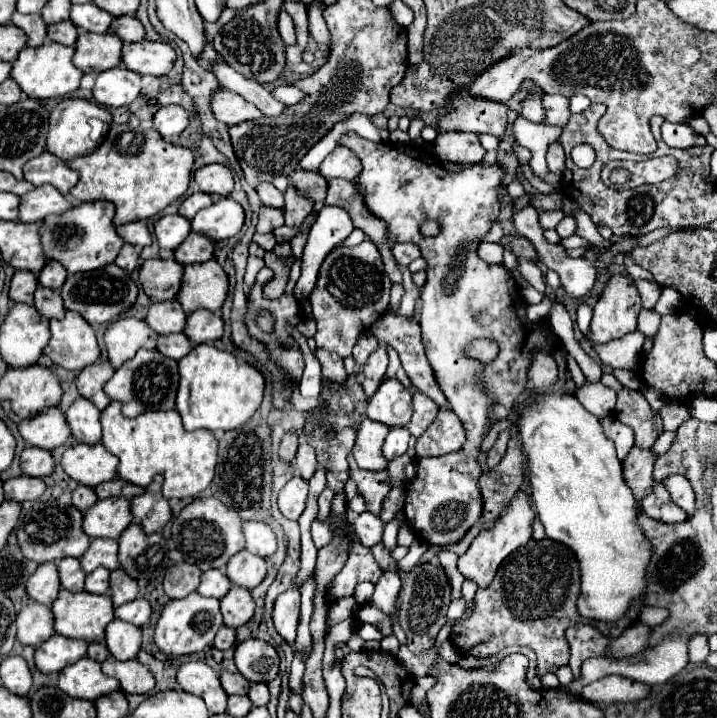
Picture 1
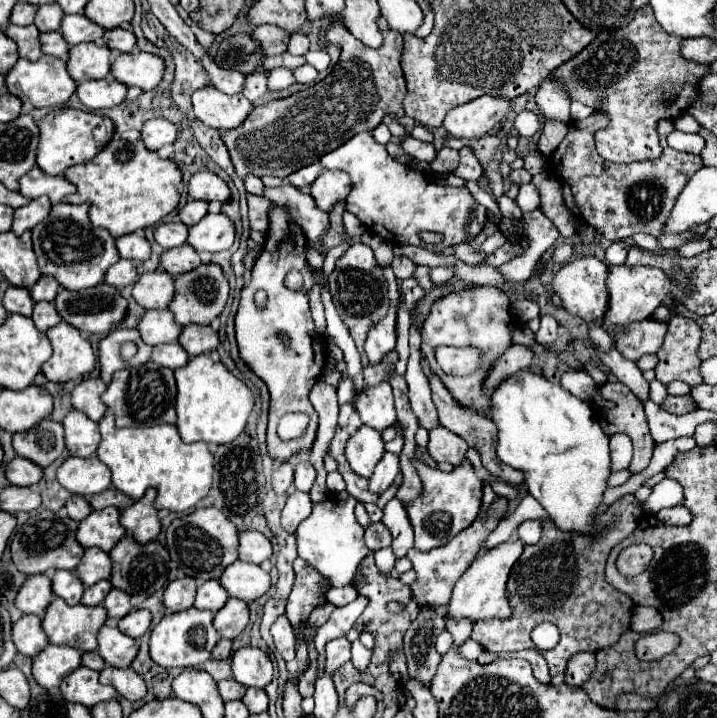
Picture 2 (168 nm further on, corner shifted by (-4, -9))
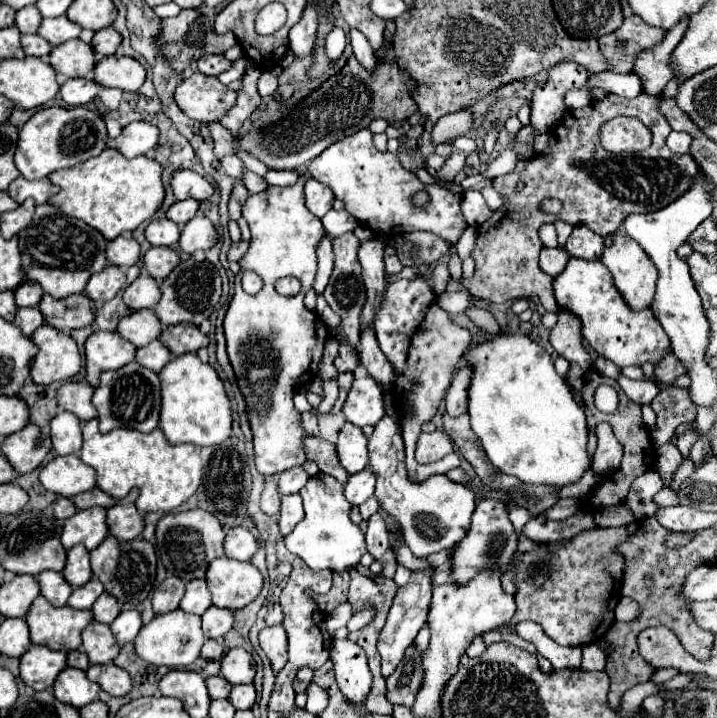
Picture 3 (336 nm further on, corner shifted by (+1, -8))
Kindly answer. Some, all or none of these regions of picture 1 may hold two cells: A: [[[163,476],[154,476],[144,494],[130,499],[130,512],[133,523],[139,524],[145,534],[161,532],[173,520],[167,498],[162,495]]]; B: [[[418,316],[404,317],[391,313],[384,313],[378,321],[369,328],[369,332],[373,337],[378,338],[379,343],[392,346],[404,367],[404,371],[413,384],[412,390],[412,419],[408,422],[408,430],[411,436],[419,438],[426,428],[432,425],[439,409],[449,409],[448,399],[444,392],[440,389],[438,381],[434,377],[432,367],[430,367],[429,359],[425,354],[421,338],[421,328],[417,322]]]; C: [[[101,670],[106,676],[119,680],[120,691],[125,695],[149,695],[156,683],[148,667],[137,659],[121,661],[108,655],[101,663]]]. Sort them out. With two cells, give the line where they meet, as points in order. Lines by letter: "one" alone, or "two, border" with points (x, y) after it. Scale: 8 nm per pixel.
A: one
B: two, border (413, 390), (420, 390), (425, 393), (439, 408)
C: one

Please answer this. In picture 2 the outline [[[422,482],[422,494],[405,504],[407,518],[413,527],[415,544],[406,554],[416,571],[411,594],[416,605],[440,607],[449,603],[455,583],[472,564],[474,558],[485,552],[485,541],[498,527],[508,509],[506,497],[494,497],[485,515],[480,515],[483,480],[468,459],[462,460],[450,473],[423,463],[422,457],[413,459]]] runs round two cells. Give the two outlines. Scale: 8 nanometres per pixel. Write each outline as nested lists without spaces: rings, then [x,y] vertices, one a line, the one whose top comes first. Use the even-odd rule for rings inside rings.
[[[422,457],[414,458],[413,465],[420,475],[423,489],[417,499],[405,504],[405,509],[415,534],[413,547],[419,551],[430,551],[445,546],[445,542],[465,531],[478,517],[484,481],[477,476],[475,467],[468,459],[462,460],[450,473],[426,465]]]
[[[494,497],[486,514],[479,514],[465,531],[449,539],[449,542],[445,542],[445,546],[430,551],[419,551],[413,546],[409,548],[405,557],[412,562],[412,568],[416,571],[416,580],[411,585],[411,594],[416,605],[444,607],[445,603],[449,603],[456,581],[470,567],[474,558],[485,552],[485,541],[488,535],[498,527],[502,519],[505,519],[504,514],[507,509],[508,499],[506,497]]]

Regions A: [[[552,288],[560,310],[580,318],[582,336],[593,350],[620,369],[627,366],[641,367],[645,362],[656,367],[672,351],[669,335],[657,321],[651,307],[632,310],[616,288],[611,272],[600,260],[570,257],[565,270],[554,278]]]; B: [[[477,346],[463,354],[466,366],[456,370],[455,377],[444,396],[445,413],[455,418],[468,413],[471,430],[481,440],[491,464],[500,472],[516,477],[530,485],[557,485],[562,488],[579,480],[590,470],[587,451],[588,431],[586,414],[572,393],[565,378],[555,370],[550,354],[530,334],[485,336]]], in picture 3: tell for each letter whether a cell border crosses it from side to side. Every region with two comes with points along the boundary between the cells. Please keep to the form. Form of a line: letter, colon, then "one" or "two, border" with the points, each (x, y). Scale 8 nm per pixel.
A: one
B: two, border (466, 364), (471, 370), (466, 398), (467, 412)

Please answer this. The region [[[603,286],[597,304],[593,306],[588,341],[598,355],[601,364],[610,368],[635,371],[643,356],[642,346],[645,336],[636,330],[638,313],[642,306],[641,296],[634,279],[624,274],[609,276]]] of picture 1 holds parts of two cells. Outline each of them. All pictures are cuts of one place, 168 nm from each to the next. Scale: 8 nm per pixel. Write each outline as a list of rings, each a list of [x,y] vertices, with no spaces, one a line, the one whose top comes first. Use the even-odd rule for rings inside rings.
[[[624,274],[609,276],[608,282],[603,286],[597,304],[593,306],[588,341],[595,344],[604,344],[624,335],[636,334],[638,313],[642,306],[641,296],[634,279]]]
[[[637,331],[636,334],[624,335],[609,343],[595,344],[590,342],[590,346],[598,355],[601,364],[606,364],[610,368],[635,371],[643,356],[644,337],[642,333]]]

